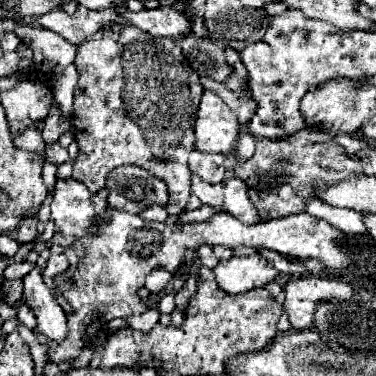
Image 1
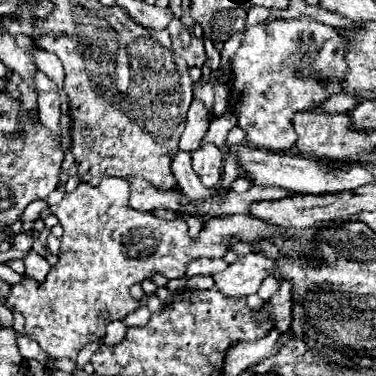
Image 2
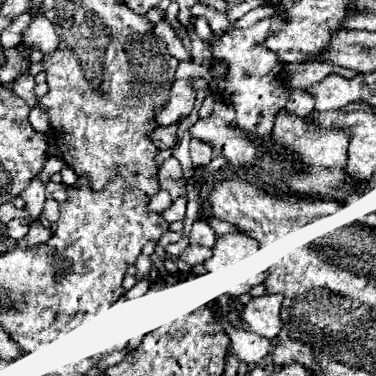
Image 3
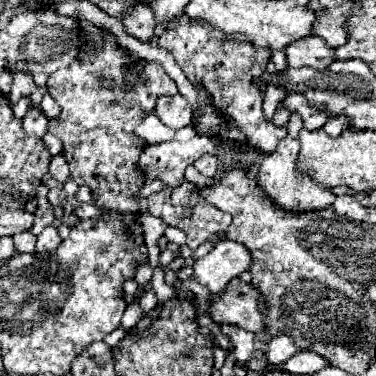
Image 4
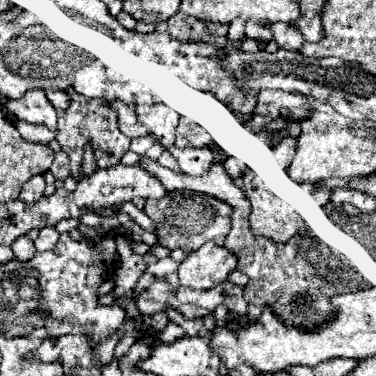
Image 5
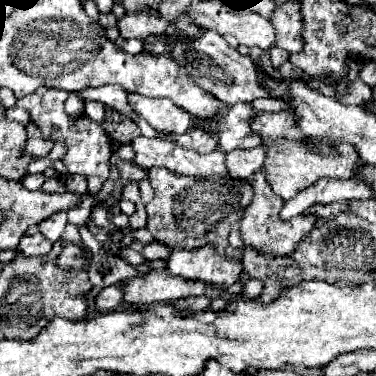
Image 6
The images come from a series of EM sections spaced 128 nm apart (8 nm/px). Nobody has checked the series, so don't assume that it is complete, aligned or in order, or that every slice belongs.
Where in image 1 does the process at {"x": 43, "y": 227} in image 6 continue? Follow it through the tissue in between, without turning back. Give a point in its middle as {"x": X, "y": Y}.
{"x": 52, "y": 321}

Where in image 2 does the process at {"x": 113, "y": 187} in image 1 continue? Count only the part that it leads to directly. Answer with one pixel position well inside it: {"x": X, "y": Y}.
{"x": 144, "y": 199}

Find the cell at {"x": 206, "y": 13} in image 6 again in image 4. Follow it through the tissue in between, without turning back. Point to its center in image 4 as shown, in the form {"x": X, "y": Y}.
{"x": 315, "y": 53}

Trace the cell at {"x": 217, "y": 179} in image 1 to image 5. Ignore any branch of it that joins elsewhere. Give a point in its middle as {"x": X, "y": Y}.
{"x": 195, "y": 162}

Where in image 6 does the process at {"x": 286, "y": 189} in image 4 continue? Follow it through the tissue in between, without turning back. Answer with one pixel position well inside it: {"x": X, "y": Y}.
{"x": 263, "y": 228}

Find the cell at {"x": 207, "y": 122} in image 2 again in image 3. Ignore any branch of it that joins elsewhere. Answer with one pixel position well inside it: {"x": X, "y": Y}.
{"x": 179, "y": 108}

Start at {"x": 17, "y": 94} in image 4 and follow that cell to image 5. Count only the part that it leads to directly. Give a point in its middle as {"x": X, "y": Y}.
{"x": 36, "y": 108}

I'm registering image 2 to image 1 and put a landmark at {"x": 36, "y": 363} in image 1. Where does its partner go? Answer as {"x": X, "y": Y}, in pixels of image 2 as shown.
{"x": 39, "y": 357}

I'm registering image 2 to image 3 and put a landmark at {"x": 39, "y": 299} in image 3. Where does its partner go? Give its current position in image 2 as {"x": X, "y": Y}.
{"x": 46, "y": 306}

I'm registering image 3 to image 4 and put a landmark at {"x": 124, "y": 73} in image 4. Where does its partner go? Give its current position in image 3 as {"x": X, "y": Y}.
{"x": 119, "y": 62}

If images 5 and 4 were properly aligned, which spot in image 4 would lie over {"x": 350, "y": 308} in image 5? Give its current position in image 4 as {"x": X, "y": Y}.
{"x": 355, "y": 303}

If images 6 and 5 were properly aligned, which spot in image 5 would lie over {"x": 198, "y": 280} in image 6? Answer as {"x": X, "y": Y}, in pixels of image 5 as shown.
{"x": 194, "y": 285}

